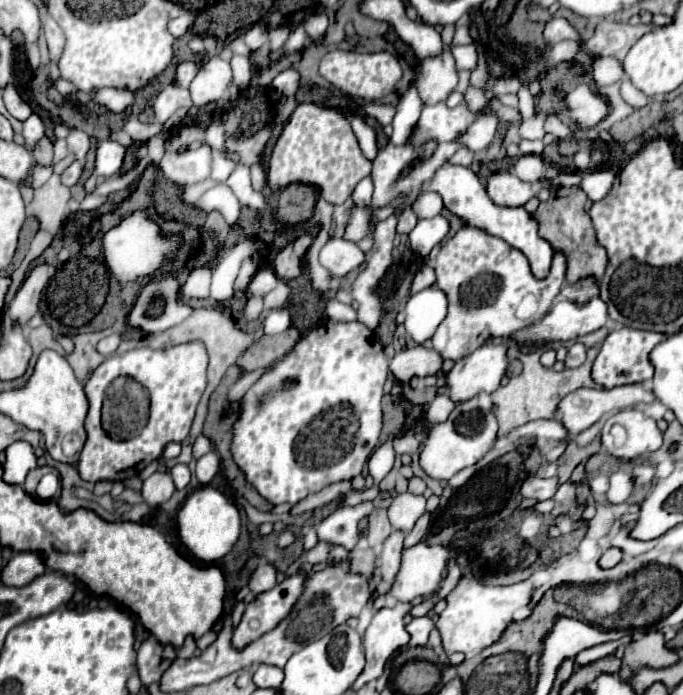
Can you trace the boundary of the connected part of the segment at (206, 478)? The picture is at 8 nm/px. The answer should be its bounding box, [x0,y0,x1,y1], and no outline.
[196,454,220,486]

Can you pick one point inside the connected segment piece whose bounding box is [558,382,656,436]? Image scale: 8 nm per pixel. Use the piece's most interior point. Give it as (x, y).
(582, 408)

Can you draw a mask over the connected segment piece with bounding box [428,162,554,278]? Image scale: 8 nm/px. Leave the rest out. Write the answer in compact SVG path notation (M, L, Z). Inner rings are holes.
M444 164L436 176L428 182L428 190L438 192L442 196L444 208L448 208L454 216L462 218L466 222L466 226L476 226L480 230L486 230L488 234L494 234L502 240L506 240L512 248L518 248L520 252L524 252L524 256L530 262L532 274L536 278L546 278L550 272L550 264L552 264L552 256L554 250L550 246L548 240L538 236L538 222L524 210L524 206L498 206L490 200L490 196L486 194L486 188L482 186L482 182L478 180L478 176L464 166L452 166L452 164Z

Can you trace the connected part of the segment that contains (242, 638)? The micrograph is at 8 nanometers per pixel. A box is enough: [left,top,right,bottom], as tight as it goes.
[232,572,304,648]

